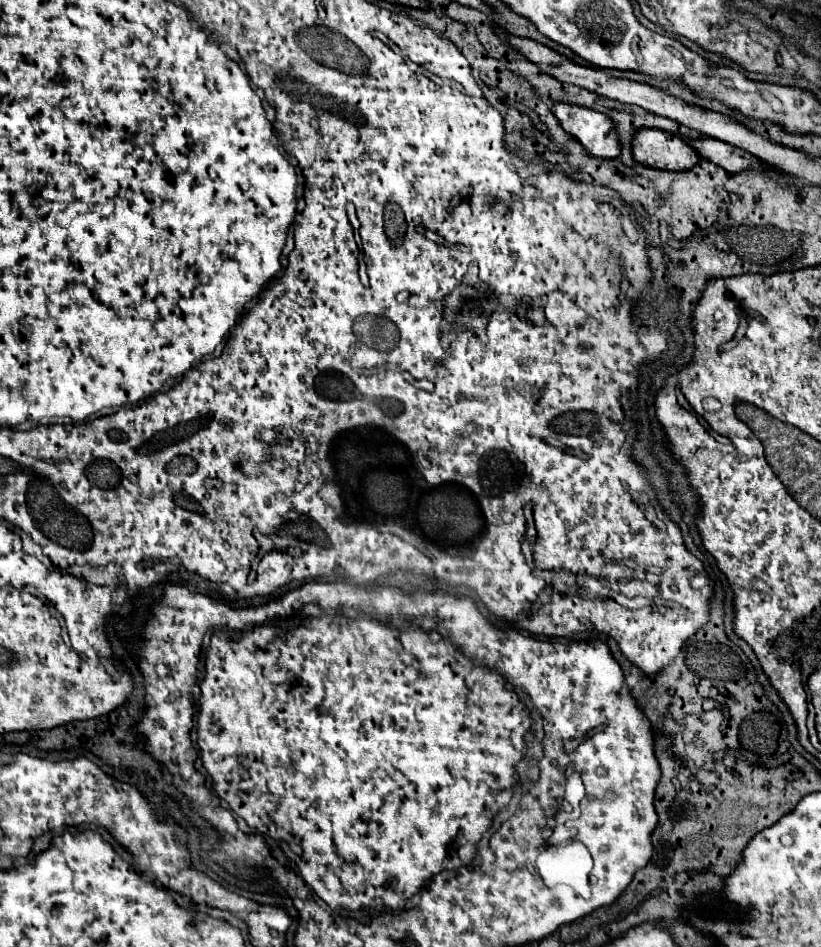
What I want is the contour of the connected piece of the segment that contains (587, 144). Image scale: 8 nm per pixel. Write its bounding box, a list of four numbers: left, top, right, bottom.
[552,102,622,158]

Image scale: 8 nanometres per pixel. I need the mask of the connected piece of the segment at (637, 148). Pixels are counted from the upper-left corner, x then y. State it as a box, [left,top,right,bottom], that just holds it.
[634,128,700,170]

